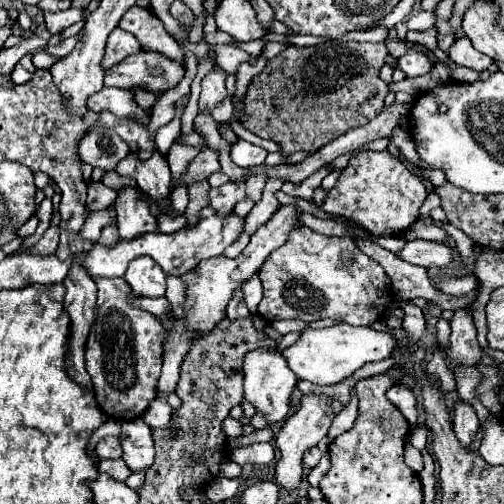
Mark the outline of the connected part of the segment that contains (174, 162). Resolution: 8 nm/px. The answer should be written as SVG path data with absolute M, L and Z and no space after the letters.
M172 144L168 150L168 164L172 170L172 178L180 178L180 174L186 170L188 162L200 152L200 148L194 146L182 146L182 144Z

